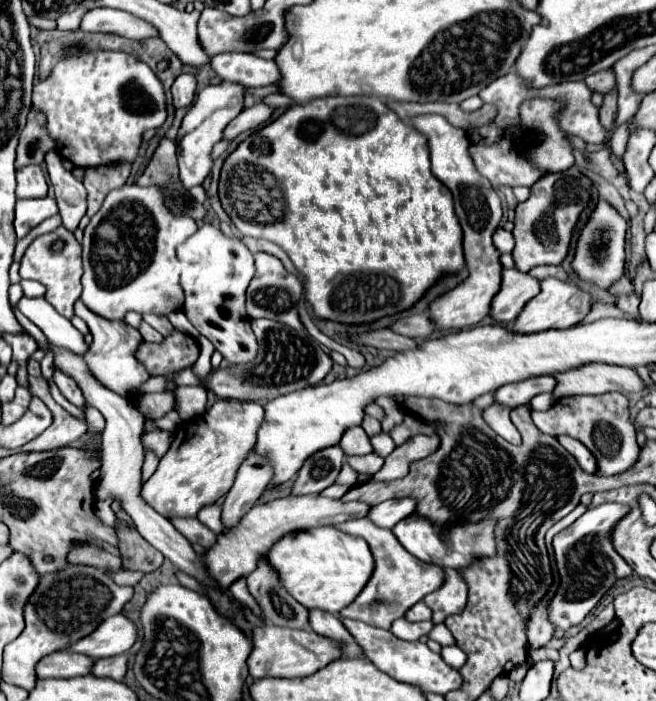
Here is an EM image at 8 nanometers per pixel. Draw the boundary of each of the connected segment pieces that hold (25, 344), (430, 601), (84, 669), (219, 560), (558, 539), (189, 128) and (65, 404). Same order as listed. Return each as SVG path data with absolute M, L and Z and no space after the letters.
M5 335L3 337L13 347L13 359L21 361L17 377L21 379L21 385L27 383L27 361L33 351L37 351L37 341L31 335Z
M447 569L447 577L441 589L423 599L433 609L433 623L443 623L449 615L461 613L467 603L467 585L455 569Z
M53 653L45 657L41 663L37 663L37 675L39 679L47 677L59 677L59 679L69 679L69 677L81 677L81 675L91 675L91 667L95 665L97 659L91 659L87 655L79 653Z
M307 495L307 497L283 497L283 499L273 499L269 503L263 505L255 505L237 527L233 527L231 531L225 529L219 535L219 541L215 547L211 547L207 551L207 555L203 555L203 559L207 561L207 569L211 573L211 577L221 585L221 587L231 587L231 583L235 583L241 577L247 577L251 571L255 571L259 559L263 553L267 553L275 541L279 541L283 535L293 533L293 531L305 531L311 527L319 527L319 525L337 525L349 519L363 519L367 517L367 511L371 507L365 503L357 503L357 501L341 501L341 499L327 499L321 495Z
M611 503L611 511L607 511L607 521L603 521L603 505L597 505L581 515L571 527L555 535L553 549L563 589L559 589L553 597L549 605L549 617L557 629L567 631L569 627L579 625L617 579L629 577L633 573L631 565L615 551L615 547L611 547L611 531L615 529L615 523L619 523L619 519L627 515L629 509L631 507L627 505Z
M231 81L207 85L197 95L197 101L193 101L177 133L177 157L179 157L183 187L189 189L193 185L201 185L207 179L213 167L213 159L211 159L213 145L223 139L223 129L227 127L227 123L241 113L243 99L245 99L245 87L239 83L231 83Z
M49 381L49 389L51 389L51 395L53 395L53 399L55 399L55 401L57 401L57 403L59 403L63 409L67 409L67 411L69 411L69 413L73 413L73 415L85 417L85 415L83 415L83 411L81 411L79 407L75 409L75 407L73 407L73 405L71 405L71 403L69 403L69 401L67 401L67 399L65 399L65 397L63 397L59 391L57 391L57 385L55 385L53 381Z

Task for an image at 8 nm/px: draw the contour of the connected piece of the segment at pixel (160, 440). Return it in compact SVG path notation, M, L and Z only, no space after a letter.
M149 431L145 437L143 437L143 445L151 451L157 453L157 457L165 455L165 451L169 449L171 445L171 433L167 431Z

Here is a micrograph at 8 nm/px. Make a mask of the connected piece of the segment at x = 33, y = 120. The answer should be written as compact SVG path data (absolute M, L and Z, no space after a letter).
M31 111L27 117L27 125L21 133L19 145L17 145L17 161L15 167L27 167L27 165L39 165L43 163L43 157L47 151L55 149L55 141L45 131L45 121L39 111Z

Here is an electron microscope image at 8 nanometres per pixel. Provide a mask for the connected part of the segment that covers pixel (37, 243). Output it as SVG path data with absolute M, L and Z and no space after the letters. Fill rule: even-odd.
M59 227L53 233L41 235L37 237L25 251L23 259L21 259L21 269L19 269L21 279L35 279L39 283L43 283L47 287L45 299L67 319L73 317L73 305L81 295L81 245L75 239L75 235L71 231L67 231L65 227ZM55 241L63 241L61 251L53 251L51 245Z

